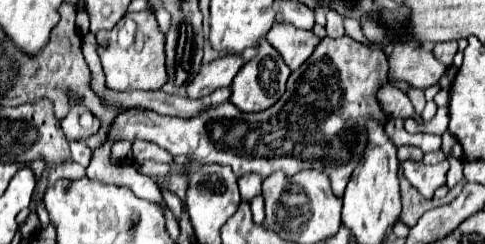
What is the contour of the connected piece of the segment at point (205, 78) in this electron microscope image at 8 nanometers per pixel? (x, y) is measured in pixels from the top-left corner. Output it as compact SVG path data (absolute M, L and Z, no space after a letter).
M238 55L218 57L214 61L202 65L200 73L194 75L192 81L186 85L186 97L188 99L204 99L214 89L228 87L242 65L244 65L244 59Z

